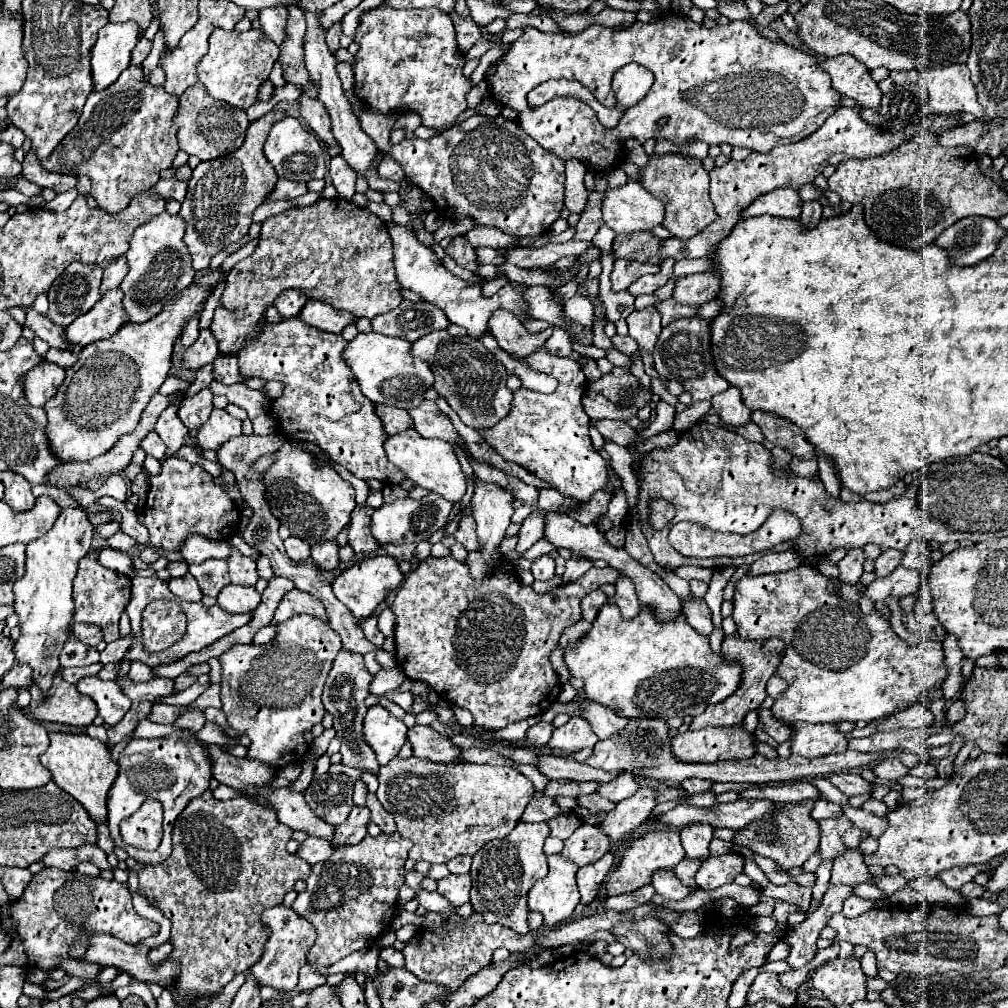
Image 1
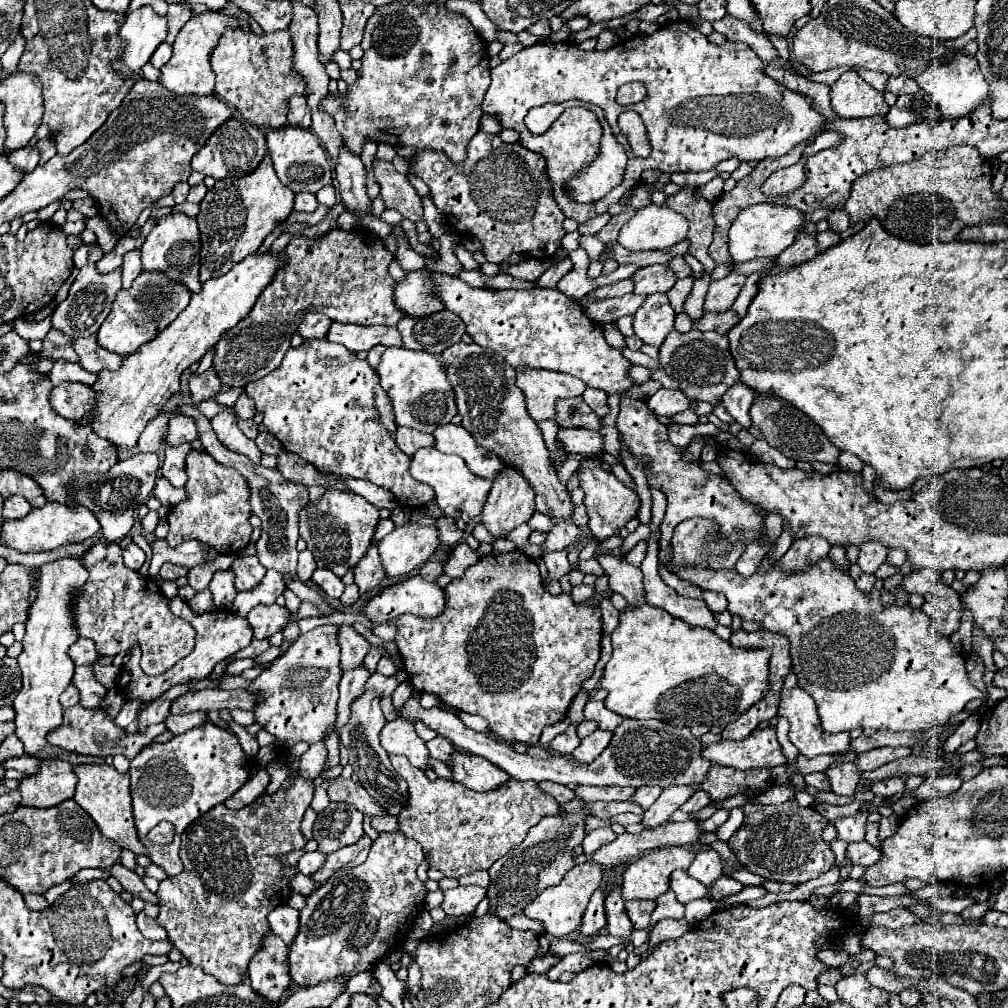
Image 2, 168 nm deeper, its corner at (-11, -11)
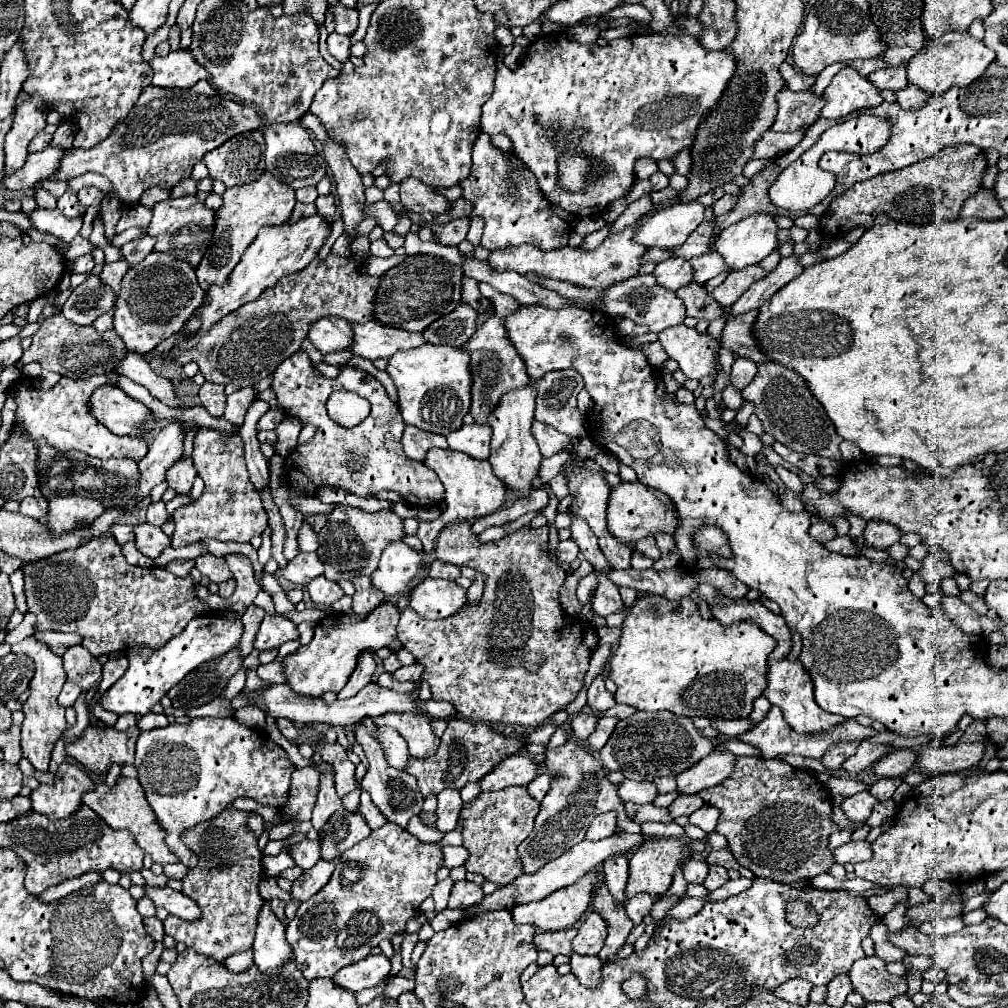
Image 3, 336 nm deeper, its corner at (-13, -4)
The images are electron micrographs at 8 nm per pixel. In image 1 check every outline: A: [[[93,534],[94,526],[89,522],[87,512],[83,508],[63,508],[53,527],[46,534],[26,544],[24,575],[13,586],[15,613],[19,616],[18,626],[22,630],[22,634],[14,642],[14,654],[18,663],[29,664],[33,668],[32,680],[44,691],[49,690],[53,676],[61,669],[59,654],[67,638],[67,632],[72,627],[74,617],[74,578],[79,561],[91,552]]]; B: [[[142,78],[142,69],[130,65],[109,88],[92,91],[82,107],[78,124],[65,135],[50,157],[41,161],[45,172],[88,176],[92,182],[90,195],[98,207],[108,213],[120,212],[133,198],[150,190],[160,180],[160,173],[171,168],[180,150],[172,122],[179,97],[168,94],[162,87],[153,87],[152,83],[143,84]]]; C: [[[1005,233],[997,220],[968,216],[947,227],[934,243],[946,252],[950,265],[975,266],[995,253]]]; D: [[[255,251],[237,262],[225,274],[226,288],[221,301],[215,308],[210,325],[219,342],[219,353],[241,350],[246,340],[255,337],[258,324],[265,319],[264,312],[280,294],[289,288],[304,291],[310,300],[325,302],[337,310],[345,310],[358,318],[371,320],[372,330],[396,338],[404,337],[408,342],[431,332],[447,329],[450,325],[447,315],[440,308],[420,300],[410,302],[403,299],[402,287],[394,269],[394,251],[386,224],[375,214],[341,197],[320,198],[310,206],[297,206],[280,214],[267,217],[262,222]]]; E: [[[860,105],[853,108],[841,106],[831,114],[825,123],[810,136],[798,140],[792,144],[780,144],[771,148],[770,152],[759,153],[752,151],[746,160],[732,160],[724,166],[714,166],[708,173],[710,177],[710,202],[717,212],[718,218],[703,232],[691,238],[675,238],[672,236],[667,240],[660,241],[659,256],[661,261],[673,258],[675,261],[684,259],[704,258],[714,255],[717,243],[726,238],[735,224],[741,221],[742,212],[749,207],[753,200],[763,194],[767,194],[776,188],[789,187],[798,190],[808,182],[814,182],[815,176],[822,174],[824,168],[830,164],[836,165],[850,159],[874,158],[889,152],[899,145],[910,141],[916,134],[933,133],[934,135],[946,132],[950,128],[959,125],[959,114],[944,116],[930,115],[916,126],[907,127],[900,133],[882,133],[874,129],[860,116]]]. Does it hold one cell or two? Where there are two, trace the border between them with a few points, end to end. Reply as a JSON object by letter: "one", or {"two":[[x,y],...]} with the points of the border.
{"A":"one","B":"one","C":"one","D":{"two":[[404,300],[395,308],[370,319]]},"E":"one"}

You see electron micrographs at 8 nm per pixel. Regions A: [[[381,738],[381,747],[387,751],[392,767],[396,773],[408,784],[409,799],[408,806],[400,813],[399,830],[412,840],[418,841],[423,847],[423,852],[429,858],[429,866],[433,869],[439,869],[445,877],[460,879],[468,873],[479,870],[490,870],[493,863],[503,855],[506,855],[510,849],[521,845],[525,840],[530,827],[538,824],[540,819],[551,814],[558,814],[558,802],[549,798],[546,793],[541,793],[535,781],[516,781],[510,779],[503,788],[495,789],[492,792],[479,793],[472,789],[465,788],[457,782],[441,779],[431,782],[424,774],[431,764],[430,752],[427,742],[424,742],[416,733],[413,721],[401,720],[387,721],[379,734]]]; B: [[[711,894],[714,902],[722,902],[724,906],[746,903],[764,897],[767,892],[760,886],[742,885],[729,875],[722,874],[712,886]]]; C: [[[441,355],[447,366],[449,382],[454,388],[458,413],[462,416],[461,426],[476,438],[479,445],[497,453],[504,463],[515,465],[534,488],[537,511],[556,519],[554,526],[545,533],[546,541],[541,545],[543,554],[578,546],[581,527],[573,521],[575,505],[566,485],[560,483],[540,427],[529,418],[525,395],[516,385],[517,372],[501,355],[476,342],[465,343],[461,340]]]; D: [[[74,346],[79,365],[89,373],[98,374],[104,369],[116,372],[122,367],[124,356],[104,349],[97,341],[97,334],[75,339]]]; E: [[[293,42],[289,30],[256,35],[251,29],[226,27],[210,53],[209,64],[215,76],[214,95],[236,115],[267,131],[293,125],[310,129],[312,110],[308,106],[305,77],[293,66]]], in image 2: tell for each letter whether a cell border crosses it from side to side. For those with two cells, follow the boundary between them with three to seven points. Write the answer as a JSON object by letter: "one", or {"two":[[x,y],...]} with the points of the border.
{"A":{"two":[[389,754],[401,754],[411,764],[423,771]]},"B":{"two":[[744,886],[739,892],[729,894],[721,901]]},"C":"one","D":"one","E":{"two":[[306,98],[303,95],[294,95],[288,101],[287,123]]}}

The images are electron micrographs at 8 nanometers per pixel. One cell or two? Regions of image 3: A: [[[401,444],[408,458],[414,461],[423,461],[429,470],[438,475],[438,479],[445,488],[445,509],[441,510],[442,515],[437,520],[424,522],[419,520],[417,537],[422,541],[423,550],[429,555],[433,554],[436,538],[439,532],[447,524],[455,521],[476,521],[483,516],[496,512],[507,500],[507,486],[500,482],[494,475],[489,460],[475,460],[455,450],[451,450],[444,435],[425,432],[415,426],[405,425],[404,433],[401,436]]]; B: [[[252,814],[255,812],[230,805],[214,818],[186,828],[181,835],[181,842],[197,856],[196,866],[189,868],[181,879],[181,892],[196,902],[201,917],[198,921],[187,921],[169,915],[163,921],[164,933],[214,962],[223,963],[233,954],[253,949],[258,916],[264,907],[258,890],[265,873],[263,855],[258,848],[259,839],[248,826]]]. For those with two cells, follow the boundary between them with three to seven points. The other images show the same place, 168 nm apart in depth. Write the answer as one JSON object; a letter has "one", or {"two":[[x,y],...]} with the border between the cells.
{"A":{"two":[[448,448],[437,446],[430,448],[425,453],[423,461]]},"B":"one"}

